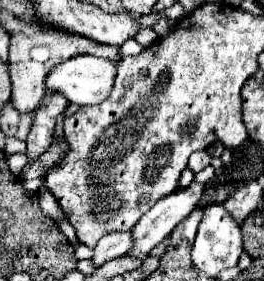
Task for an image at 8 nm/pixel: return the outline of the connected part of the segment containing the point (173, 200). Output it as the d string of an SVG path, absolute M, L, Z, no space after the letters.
M191 183L185 189L177 189L175 193L163 197L155 207L135 223L131 229L133 235L133 247L127 253L131 259L145 259L149 251L159 245L171 231L173 227L183 221L197 205L203 195L203 185L201 183Z

